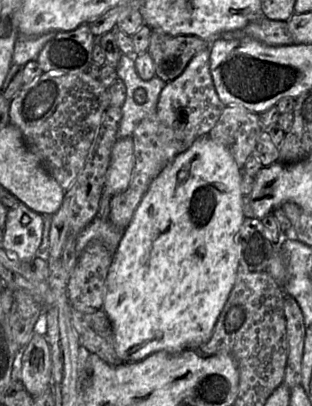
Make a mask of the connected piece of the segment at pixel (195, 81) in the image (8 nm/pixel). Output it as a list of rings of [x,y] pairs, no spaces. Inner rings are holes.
[[[210,47],[194,55],[184,71],[166,83],[158,99],[156,114],[159,120],[174,131],[175,138],[185,148],[189,148],[198,138],[208,136],[226,107],[215,90],[209,59]]]

